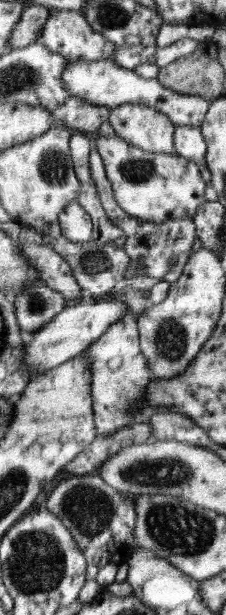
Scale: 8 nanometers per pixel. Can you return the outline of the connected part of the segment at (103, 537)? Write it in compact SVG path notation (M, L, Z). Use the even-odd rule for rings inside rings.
M93 473L81 476L65 476L45 496L48 508L69 530L87 557L87 579L95 580L105 564L126 563L137 549L135 542L136 504L133 497L118 491Z

